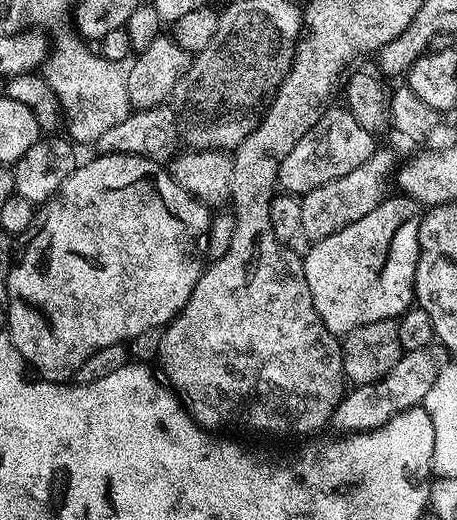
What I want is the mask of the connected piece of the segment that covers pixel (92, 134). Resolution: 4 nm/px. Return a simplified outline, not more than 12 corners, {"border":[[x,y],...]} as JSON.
{"border":[[76,39],[42,74],[67,134],[95,145],[133,110],[134,58],[110,61]]}

